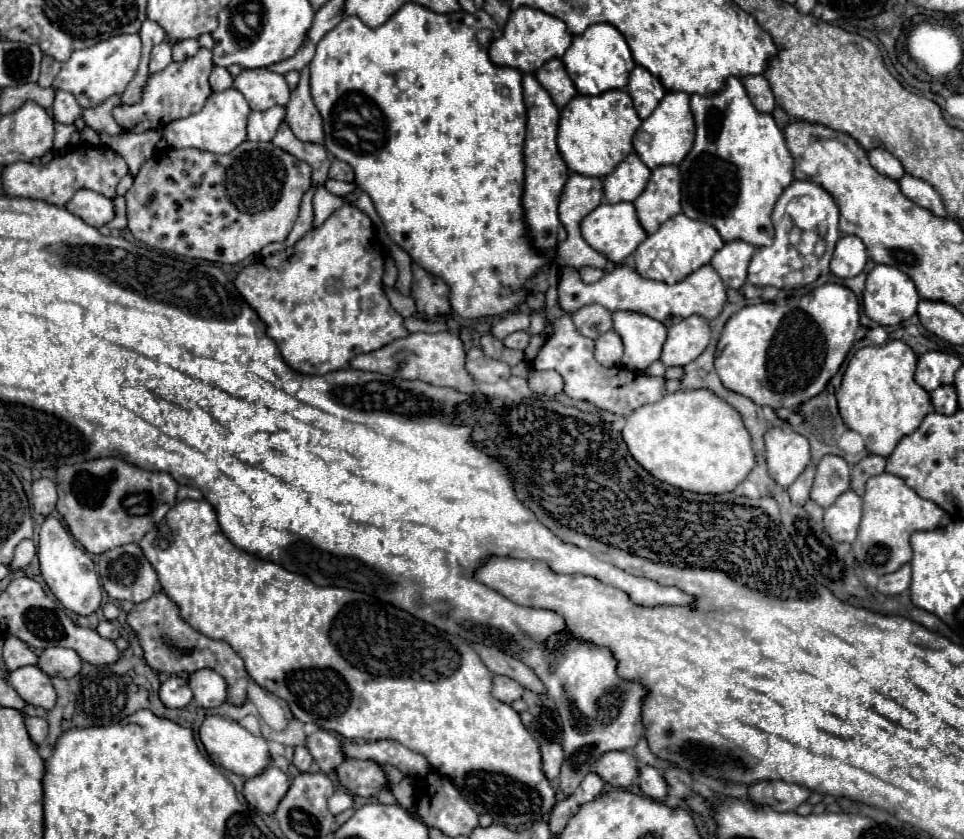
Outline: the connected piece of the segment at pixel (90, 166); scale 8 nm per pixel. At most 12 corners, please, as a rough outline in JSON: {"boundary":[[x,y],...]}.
{"boundary":[[110,147],[4,167],[4,193],[64,207],[78,189],[108,199],[128,173]]}

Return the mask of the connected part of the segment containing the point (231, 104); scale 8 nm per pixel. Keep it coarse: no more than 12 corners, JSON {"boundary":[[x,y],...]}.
{"boundary":[[234,87],[172,121],[172,149],[214,155],[246,141],[250,107]]}

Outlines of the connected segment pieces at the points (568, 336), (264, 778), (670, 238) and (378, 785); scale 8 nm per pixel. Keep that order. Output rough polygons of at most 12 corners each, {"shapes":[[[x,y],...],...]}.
{"shapes":[[[570,315],[532,361],[564,393],[630,415],[662,399],[664,377],[602,367]],[[268,765],[244,781],[242,795],[258,811],[272,815],[290,779]],[[684,213],[634,253],[644,279],[678,283],[724,241]],[[348,757],[336,767],[344,789],[376,797],[388,787],[376,761]]]}

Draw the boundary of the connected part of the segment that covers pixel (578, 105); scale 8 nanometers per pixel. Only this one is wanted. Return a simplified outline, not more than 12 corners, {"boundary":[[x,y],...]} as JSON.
{"boundary":[[626,89],[576,95],[558,127],[568,169],[606,177],[632,153]]}

